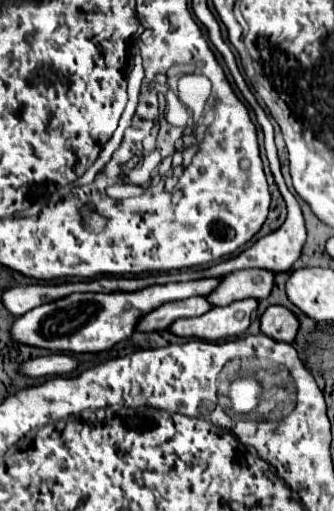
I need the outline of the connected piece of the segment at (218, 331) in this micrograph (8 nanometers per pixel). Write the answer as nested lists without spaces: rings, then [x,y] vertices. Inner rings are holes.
[[[256,299],[234,301],[226,307],[214,307],[210,313],[192,319],[178,319],[170,325],[170,331],[180,337],[198,337],[208,341],[220,341],[242,335],[250,327],[250,315],[258,309]]]

